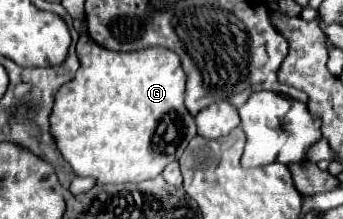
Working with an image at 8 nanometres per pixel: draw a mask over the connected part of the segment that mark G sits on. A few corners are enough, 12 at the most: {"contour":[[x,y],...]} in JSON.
{"contour":[[87,33],[49,117],[99,185],[161,175],[197,135],[163,47]]}

